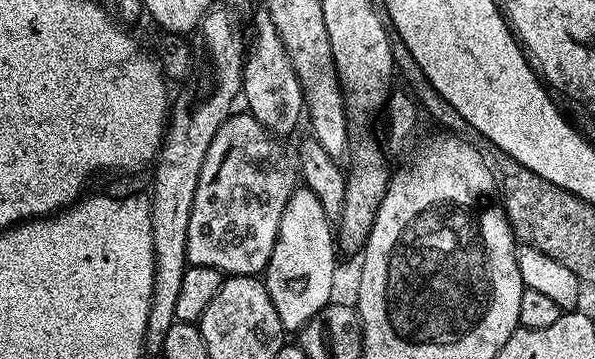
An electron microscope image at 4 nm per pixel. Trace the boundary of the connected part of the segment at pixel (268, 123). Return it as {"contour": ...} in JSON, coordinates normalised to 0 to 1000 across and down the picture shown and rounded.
{"contour":[[[437,45],[432,86],[429,131],[420,159],[417,150],[407,195],[407,262],[410,279],[415,276],[417,312],[454,379],[482,382],[509,326],[508,248],[455,53]]]}

